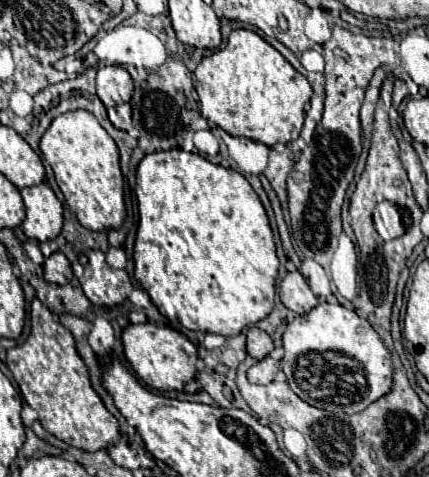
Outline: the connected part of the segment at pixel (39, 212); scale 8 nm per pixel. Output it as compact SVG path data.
M42 182L38 186L22 188L20 192L26 204L24 234L40 242L54 240L62 230L62 202L56 198L54 190Z

